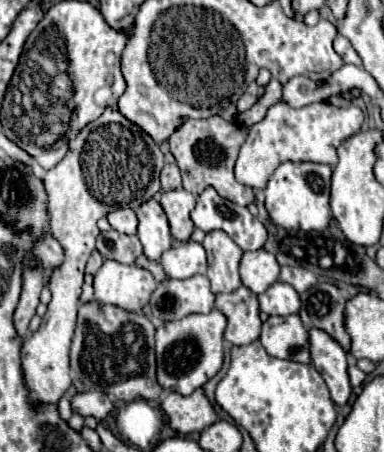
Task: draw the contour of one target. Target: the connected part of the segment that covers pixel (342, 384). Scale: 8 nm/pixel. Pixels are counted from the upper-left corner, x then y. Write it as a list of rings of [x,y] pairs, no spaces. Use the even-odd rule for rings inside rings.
[[[312,328],[310,330],[310,354],[312,364],[322,374],[328,384],[330,396],[336,406],[344,406],[352,394],[348,378],[348,362],[344,348],[326,332]]]

